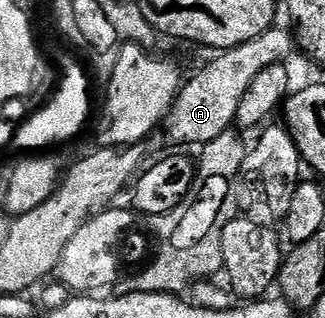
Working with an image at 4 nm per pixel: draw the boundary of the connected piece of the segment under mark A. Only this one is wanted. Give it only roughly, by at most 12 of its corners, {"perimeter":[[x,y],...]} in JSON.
{"perimeter":[[273,27],[213,54],[180,88],[162,131],[172,143],[214,141],[238,101],[294,51]]}

